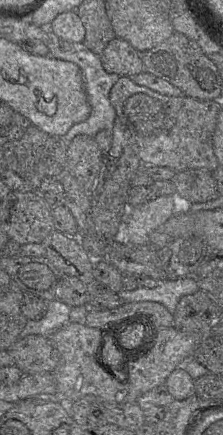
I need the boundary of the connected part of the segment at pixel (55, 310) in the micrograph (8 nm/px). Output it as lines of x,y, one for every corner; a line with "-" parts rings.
55,299
47,302
47,311
40,320
27,320
20,338
27,335
41,335
50,338
57,330
70,322
70,306

